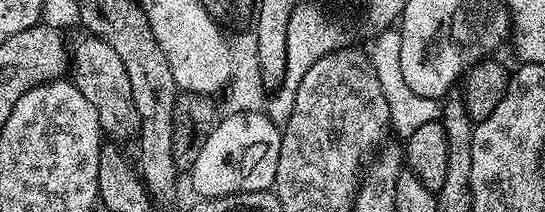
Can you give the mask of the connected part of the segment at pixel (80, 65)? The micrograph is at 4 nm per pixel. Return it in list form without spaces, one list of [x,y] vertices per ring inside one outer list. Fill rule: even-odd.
[[[85,36],[78,43],[72,46],[72,81],[75,88],[84,96],[84,100],[88,100],[88,104],[92,104],[92,108],[96,108],[96,112],[100,116],[100,124],[102,125],[103,135],[112,137],[114,140],[122,140],[118,138],[137,139],[138,129],[140,128],[140,112],[136,112],[136,104],[132,100],[132,84],[128,84],[128,72],[124,72],[124,64],[120,60],[120,55],[116,52],[116,48],[112,48],[112,44],[108,44],[103,38],[95,38],[93,36]]]

